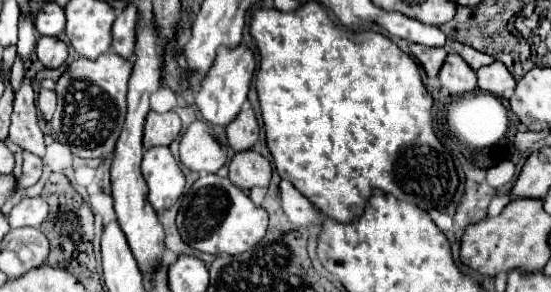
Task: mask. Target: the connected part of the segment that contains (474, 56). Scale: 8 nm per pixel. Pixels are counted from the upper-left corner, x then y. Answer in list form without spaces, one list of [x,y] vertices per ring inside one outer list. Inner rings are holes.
[[[449,41],[449,43],[447,43],[447,49],[455,51],[457,55],[461,55],[461,57],[469,63],[469,67],[475,69],[475,71],[477,71],[479,67],[491,65],[491,63],[495,61],[493,57],[489,57],[489,55],[485,55],[485,53],[473,49],[473,47],[469,47],[469,45],[463,45],[463,43],[459,43],[459,41]]]

